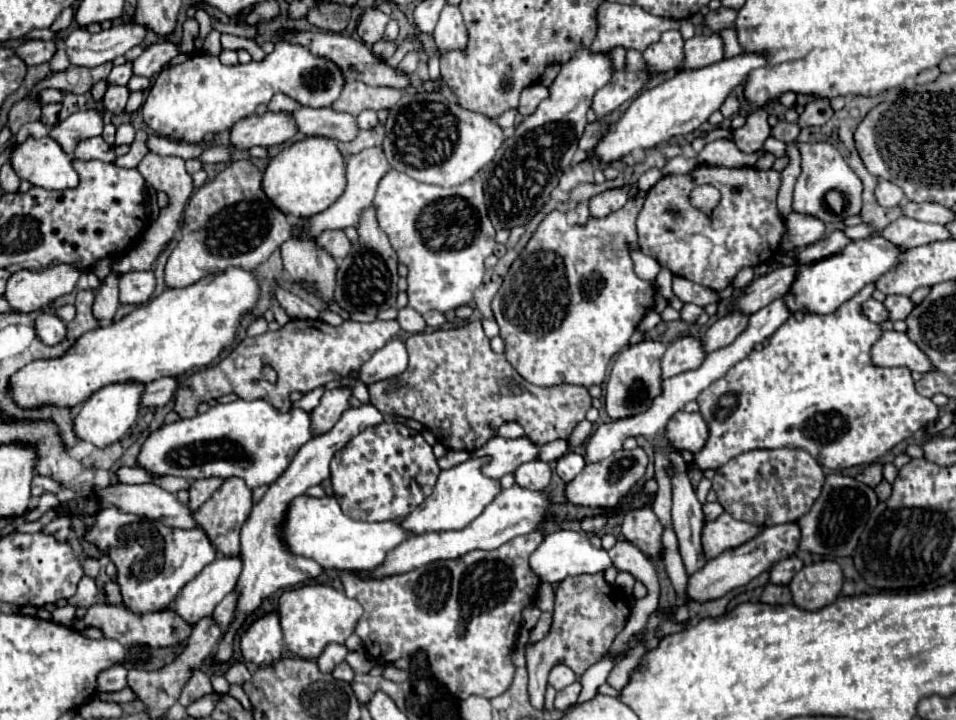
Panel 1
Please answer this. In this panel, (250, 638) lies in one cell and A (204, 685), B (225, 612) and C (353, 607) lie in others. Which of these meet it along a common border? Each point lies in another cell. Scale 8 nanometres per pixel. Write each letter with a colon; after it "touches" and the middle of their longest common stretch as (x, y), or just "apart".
A: apart
B: apart
C: touches (281, 629)

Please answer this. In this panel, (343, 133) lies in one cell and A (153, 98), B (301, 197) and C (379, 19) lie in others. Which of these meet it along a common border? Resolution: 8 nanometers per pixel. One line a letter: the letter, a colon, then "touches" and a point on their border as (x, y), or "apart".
A: touches (315, 107)
B: touches (321, 136)
C: apart

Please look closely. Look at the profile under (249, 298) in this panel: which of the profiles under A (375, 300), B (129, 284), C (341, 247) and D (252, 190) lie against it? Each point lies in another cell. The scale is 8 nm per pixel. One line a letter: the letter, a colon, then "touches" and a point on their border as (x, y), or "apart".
A: apart
B: touches (144, 302)
C: apart
D: touches (207, 275)

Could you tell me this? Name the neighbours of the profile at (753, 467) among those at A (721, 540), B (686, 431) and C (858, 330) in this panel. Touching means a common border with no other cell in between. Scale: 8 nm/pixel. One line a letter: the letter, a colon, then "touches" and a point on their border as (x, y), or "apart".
A: touches (741, 519)
B: apart
C: touches (776, 448)

